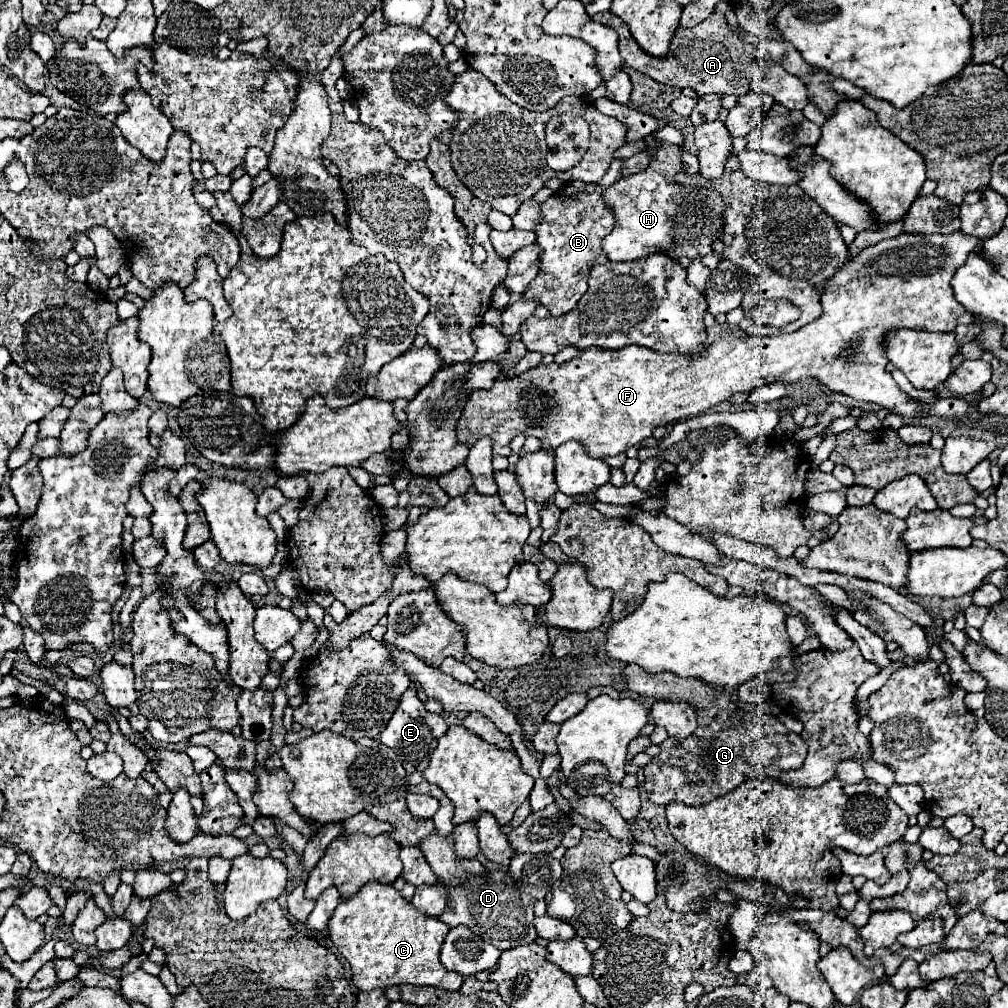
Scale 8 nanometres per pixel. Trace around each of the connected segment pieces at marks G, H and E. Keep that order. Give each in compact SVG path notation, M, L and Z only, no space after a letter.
M627 664L623 676L625 676L625 686L637 694L643 694L643 696L665 696L667 700L679 698L679 696L705 696L705 710L701 710L701 714L697 716L699 726L697 726L695 734L685 738L685 740L667 738L659 746L659 754L655 758L651 758L651 762L643 768L645 770L643 788L645 788L649 800L655 804L667 806L673 802L681 802L687 806L703 806L703 804L711 802L713 798L725 796L727 792L731 792L733 788L737 788L745 780L779 778L781 772L797 770L797 768L801 768L801 764L807 756L807 744L803 742L803 738L799 734L789 732L777 720L777 716L771 716L765 712L745 712L733 700L729 700L725 692L721 692L721 690L717 690L717 688L713 688L713 686L709 686L697 678L679 678L675 674L669 674L669 672L649 674L637 664Z
M663 142L653 154L651 154L651 164L627 178L617 180L611 184L603 194L605 202L613 208L615 212L615 228L603 238L603 250L609 256L609 260L639 260L647 258L655 252L663 252L671 256L673 260L679 258L703 258L713 252L713 242L723 236L723 226L725 226L725 202L723 196L717 194L713 188L705 186L683 186L675 182L675 174L681 170L681 148L675 144Z
M407 688L405 694L401 696L401 704L397 706L397 712L393 712L389 726L385 726L385 730L381 732L379 740L389 746L391 750L397 752L397 756L403 760L403 766L407 770L407 774L411 772L423 772L429 764L429 758L433 754L433 750L437 748L437 740L449 730L447 722L433 712L425 710L425 704L417 698L417 690L415 688Z

